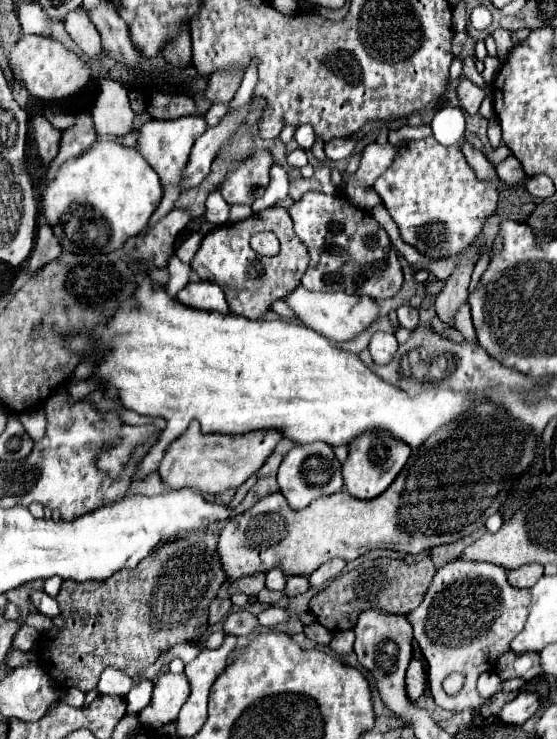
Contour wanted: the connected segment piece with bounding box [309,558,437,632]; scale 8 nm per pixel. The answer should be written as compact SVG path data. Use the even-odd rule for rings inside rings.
M377 558L377 560L367 560L359 564L357 568L341 574L335 578L323 592L319 592L311 604L309 610L317 616L317 620L337 632L337 630L351 630L357 622L357 616L369 608L377 608L383 612L397 612L397 614L409 614L415 610L423 594L435 576L437 568L433 566L431 558L423 558L421 562L415 564L405 564L403 560L393 560L393 558Z

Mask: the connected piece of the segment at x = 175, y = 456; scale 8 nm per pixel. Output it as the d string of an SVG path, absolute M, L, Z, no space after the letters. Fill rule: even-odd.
M191 422L191 426L165 450L157 474L161 476L161 482L173 490L191 486L203 494L223 494L225 490L237 490L249 476L253 476L265 464L279 440L281 434L273 430L237 436L203 434L199 422Z

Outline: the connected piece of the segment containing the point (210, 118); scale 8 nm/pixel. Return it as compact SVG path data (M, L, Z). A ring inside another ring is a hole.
M213 104L204 114L208 128L216 126L223 119L228 111L229 104Z

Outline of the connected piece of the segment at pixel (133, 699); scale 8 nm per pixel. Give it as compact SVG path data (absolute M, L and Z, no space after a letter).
M143 680L137 686L133 686L131 692L125 696L127 714L137 716L151 702L151 692L153 692L153 682L149 682L149 680Z

